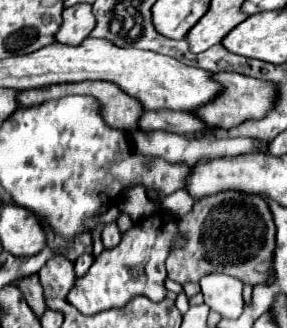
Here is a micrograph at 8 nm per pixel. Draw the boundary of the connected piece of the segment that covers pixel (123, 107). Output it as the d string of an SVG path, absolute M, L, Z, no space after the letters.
M83 81L83 83L59 83L17 93L19 107L39 105L49 99L61 99L67 95L93 95L101 107L105 107L105 123L117 129L135 129L143 107L137 99L123 93L117 85L107 81Z

